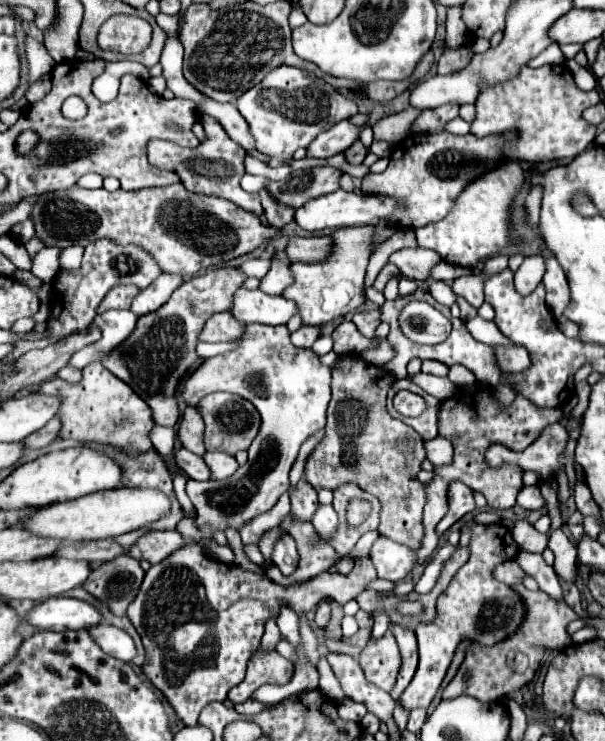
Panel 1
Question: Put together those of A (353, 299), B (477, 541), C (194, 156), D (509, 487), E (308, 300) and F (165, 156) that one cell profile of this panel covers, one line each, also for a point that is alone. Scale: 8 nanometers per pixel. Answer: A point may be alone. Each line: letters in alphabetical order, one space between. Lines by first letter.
A E
B
C F
D

